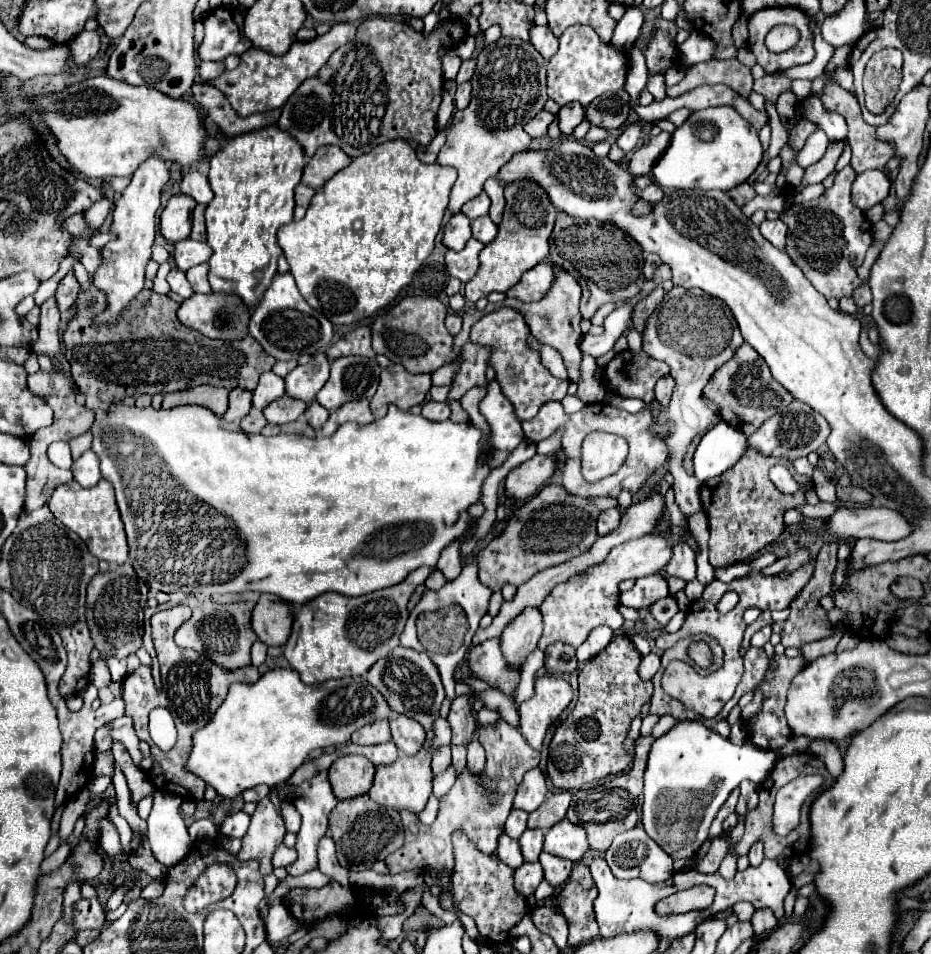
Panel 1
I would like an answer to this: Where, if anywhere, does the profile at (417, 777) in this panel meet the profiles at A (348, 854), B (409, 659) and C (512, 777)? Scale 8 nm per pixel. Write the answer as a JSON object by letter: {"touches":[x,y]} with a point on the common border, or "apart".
{"A":{"touches":[382,804]},"B":{"touches":[431,758]},"C":{"touches":[409,810]}}

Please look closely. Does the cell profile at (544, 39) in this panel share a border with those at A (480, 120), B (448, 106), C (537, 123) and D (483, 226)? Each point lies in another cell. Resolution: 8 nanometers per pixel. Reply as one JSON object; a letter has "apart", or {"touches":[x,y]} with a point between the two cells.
{"A":{"touches":[537,51]},"B":"apart","C":"apart","D":"apart"}

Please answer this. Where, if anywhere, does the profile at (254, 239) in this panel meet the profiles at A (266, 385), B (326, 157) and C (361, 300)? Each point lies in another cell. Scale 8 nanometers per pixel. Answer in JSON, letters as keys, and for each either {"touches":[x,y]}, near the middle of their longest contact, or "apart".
{"A":"apart","B":{"touches":[302,170]},"C":{"touches":[277,237]}}

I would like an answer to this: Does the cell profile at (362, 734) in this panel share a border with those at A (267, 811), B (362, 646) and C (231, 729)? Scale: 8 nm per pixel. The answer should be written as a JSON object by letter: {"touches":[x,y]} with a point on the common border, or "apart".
{"A":"apart","B":"apart","C":{"touches":[366,724]}}

